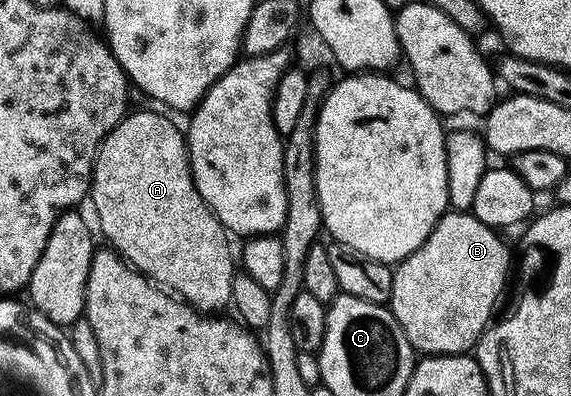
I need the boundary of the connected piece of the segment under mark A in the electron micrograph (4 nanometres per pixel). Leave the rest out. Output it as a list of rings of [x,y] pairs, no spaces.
[[[140,111],[129,114],[121,123],[113,129],[100,147],[99,153],[96,155],[96,167],[92,170],[92,189],[90,192],[90,203],[96,206],[96,219],[100,222],[99,234],[109,239],[111,246],[115,248],[119,254],[125,256],[129,263],[141,271],[147,279],[151,279],[157,287],[163,287],[169,294],[177,297],[188,297],[184,295],[224,295],[231,296],[232,283],[238,274],[238,259],[232,256],[232,243],[229,228],[224,227],[222,221],[212,211],[210,205],[202,199],[198,187],[195,185],[195,177],[192,175],[192,163],[188,150],[188,141],[185,132],[175,127],[169,116],[155,115],[152,111]]]

